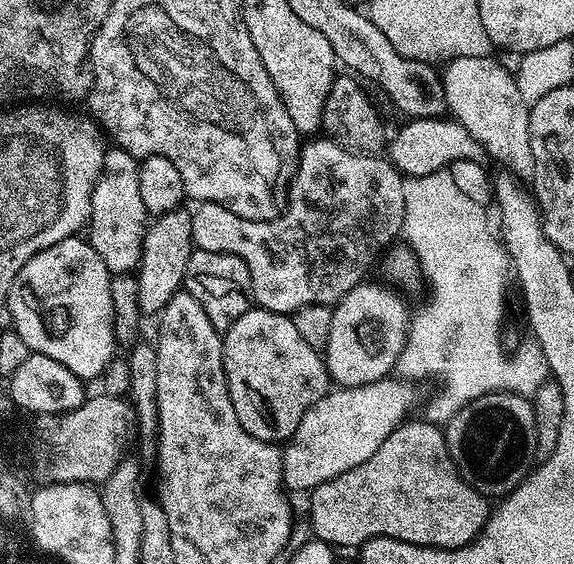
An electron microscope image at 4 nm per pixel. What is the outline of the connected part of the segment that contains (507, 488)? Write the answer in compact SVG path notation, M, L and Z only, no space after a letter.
M518 393L477 397L444 422L443 432L457 475L487 499L504 497L530 472L529 461L534 460L535 411L528 397L520 397Z

